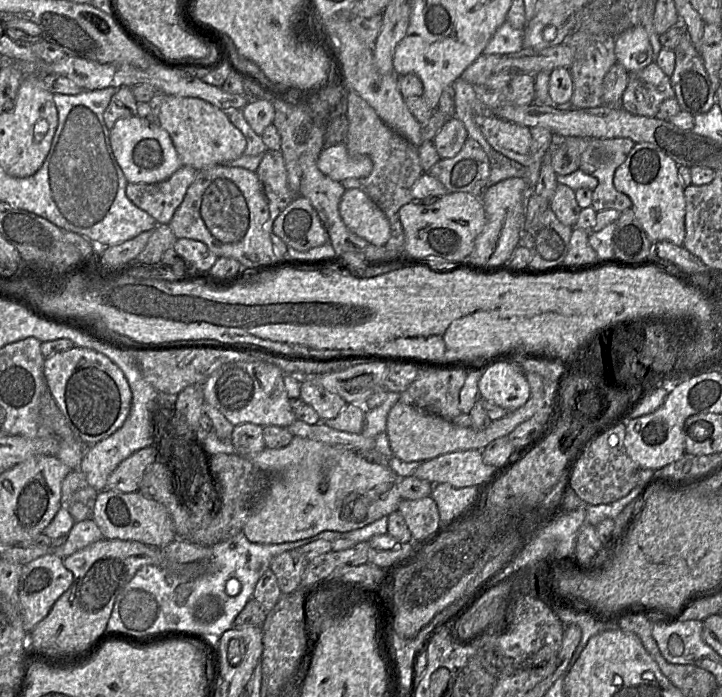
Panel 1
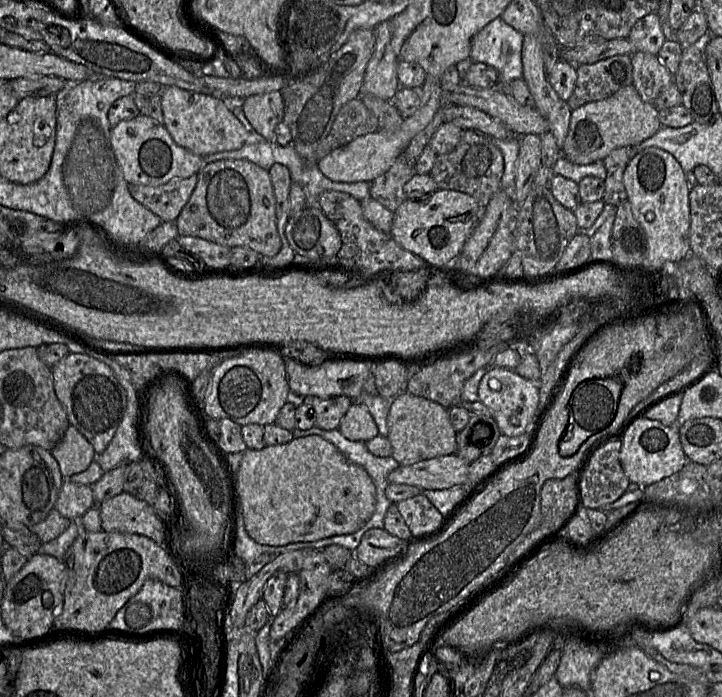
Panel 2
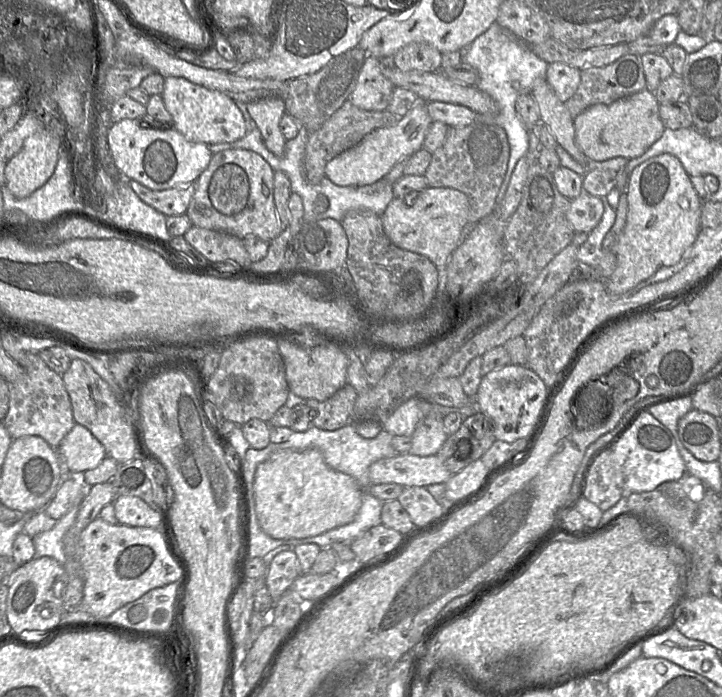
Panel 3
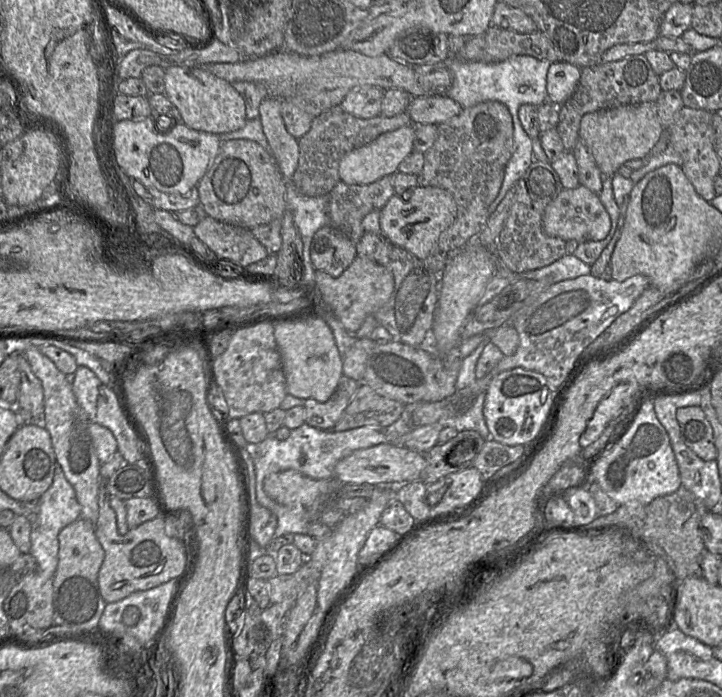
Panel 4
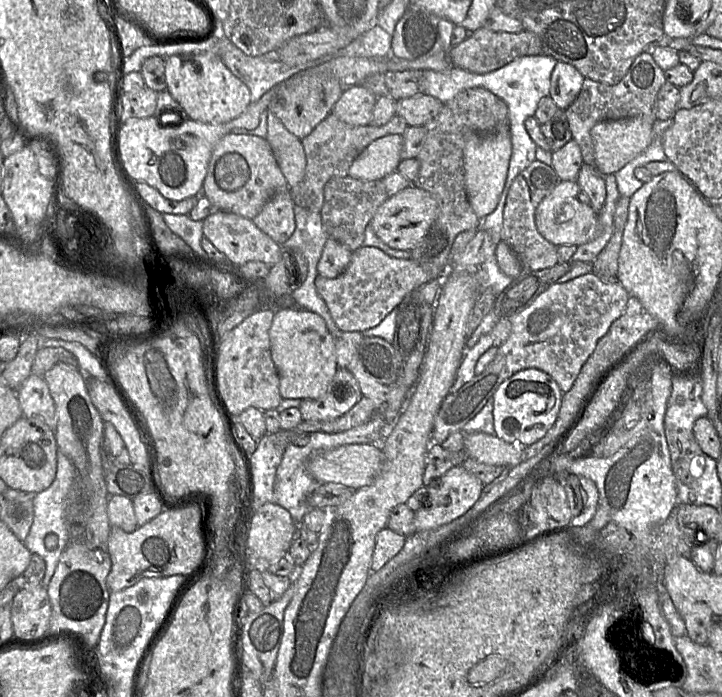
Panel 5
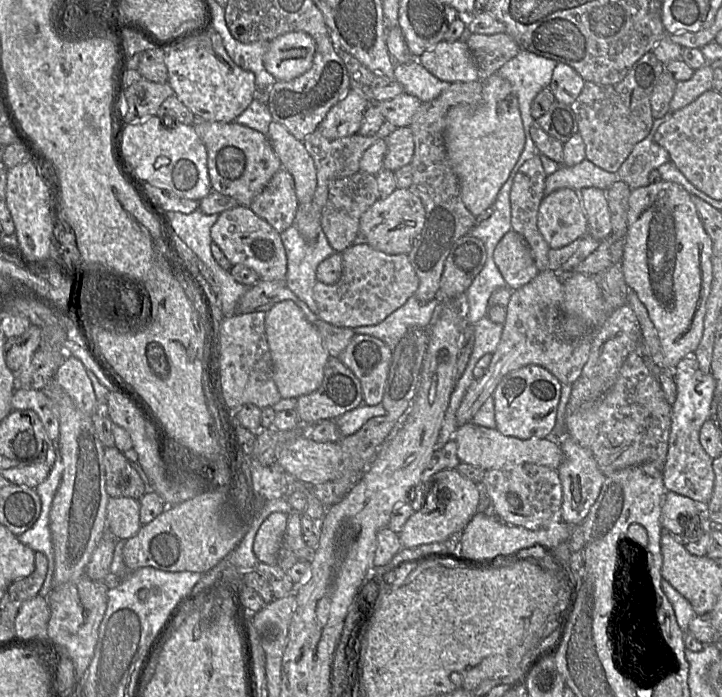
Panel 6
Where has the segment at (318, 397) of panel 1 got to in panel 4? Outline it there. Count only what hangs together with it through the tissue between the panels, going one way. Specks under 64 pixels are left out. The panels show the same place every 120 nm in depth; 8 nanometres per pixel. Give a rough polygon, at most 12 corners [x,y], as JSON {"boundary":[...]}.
{"boundary":[[342,375],[321,403],[306,399],[305,423],[332,429],[356,394],[358,382]]}

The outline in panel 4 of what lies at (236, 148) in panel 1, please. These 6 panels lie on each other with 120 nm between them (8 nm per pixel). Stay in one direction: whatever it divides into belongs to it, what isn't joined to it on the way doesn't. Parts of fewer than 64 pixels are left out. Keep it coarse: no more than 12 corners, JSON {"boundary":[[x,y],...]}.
{"boundary":[[171,66],[164,94],[190,129],[246,124],[245,101],[201,68]]}

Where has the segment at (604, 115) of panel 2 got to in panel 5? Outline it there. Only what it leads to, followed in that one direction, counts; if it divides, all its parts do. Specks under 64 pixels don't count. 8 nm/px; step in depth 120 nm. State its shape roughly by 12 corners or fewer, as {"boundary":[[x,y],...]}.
{"boundary":[[642,118],[591,129],[595,167],[611,175],[652,142]]}

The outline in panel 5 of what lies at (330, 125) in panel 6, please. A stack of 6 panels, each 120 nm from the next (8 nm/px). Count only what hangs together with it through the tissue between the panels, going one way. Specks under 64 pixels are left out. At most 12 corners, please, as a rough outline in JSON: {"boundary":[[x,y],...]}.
{"boundary":[[344,87],[331,113],[352,126],[371,123],[375,94]]}

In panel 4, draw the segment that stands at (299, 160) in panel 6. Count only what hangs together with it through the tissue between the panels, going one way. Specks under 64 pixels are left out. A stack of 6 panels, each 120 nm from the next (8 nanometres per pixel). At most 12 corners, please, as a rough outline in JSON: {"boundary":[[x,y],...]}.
{"boundary":[[266,97],[259,118],[284,180],[299,158],[298,140],[286,129],[282,99]]}

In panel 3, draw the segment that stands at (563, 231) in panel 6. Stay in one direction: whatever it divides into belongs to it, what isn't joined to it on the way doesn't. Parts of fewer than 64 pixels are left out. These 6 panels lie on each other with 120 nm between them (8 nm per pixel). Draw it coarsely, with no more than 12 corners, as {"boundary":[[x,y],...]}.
{"boundary":[[582,188],[570,201],[567,220],[590,233],[601,221],[602,199]]}

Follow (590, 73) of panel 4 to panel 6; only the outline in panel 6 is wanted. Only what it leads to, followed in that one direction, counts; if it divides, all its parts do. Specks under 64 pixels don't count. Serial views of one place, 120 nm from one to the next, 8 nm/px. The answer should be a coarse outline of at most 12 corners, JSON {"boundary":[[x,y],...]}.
{"boundary":[[651,51],[570,106],[586,159],[620,169],[653,127],[665,65]]}

